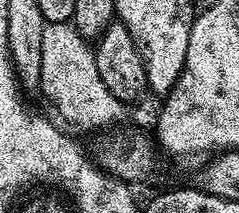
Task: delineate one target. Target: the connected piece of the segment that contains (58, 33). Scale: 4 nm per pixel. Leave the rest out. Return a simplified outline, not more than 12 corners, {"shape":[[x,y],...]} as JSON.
{"shape":[[70,22],[44,28],[40,90],[64,119],[109,129],[126,110]]}

